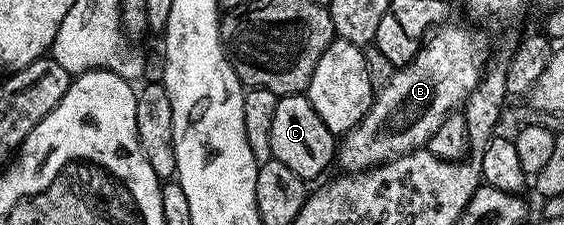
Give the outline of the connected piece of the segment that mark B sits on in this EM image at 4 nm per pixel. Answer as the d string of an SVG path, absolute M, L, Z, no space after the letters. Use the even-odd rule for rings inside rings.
M450 25L435 29L427 37L418 55L406 66L397 67L392 80L388 80L383 90L375 93L374 102L368 108L364 120L360 120L360 124L356 124L356 128L352 128L345 135L337 147L336 166L339 166L339 171L371 170L383 162L391 162L393 158L423 149L428 139L436 132L436 128L440 128L440 124L444 124L449 114L455 113L465 103L466 97L477 88L488 62L488 54L486 58L481 40L468 27Z

